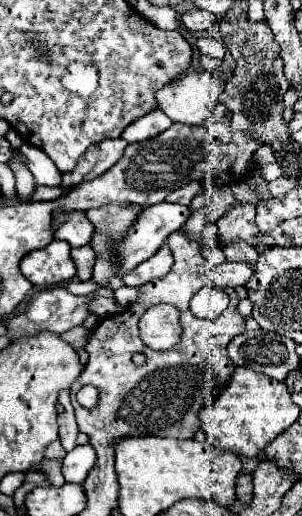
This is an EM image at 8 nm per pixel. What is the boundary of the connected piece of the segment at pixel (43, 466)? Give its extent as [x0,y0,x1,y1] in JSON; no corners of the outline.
[33,459,65,485]

